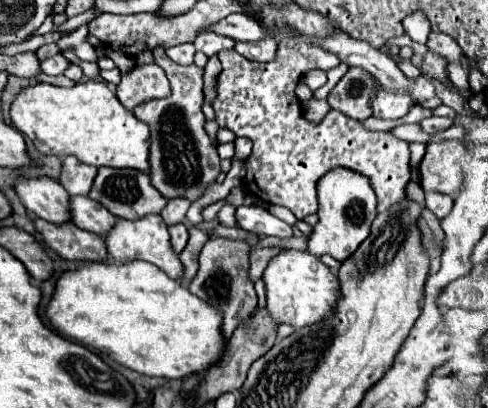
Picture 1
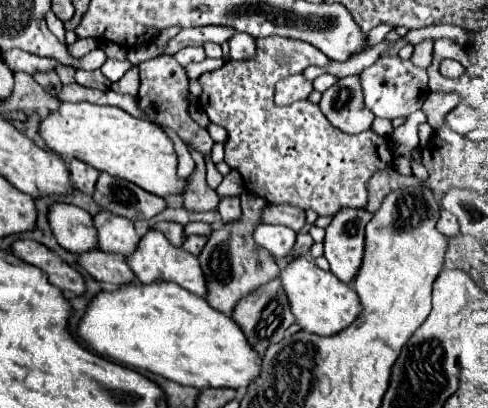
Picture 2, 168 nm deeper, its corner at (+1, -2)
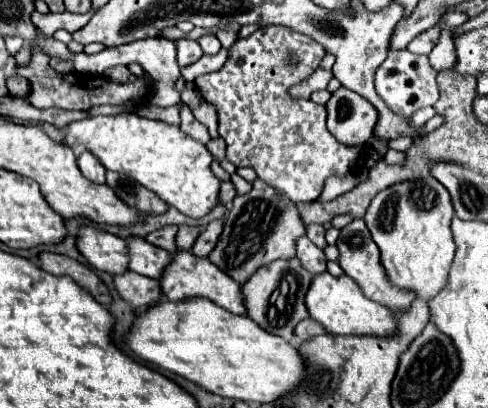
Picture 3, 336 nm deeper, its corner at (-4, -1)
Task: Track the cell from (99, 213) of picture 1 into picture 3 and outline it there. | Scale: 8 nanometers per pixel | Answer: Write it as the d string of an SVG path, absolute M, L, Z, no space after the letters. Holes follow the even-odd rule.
M130 237L126 239L126 243L130 249L130 271L160 281L164 269L172 263L174 255L168 251L160 251L150 243L144 243L144 239L140 237Z

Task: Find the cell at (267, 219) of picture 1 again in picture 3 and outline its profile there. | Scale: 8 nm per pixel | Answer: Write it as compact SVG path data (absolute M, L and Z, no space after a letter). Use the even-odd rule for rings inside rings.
M306 235L298 239L298 245L296 245L296 255L298 259L304 263L304 267L312 273L312 275L318 275L318 273L326 273L326 255L322 249L318 249Z

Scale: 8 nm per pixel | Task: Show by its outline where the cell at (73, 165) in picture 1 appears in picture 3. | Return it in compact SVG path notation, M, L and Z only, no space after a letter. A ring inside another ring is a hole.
M84 151L78 157L78 167L86 179L94 183L106 183L106 167L90 151Z

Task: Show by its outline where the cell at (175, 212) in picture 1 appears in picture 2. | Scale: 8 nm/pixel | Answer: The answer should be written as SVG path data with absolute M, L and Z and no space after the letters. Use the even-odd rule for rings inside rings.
M191 150L193 160L197 162L195 172L187 180L187 188L183 192L183 208L189 212L203 212L203 210L215 210L219 204L219 198L215 190L211 190L205 182L205 160Z

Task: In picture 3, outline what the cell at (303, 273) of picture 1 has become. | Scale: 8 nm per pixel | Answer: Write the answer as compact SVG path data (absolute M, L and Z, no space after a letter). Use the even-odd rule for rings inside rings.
M330 273L316 275L312 287L306 295L306 307L310 315L324 325L330 335L374 335L374 337L392 337L396 333L398 321L392 311L368 297L360 291L358 283L348 277L332 277Z

